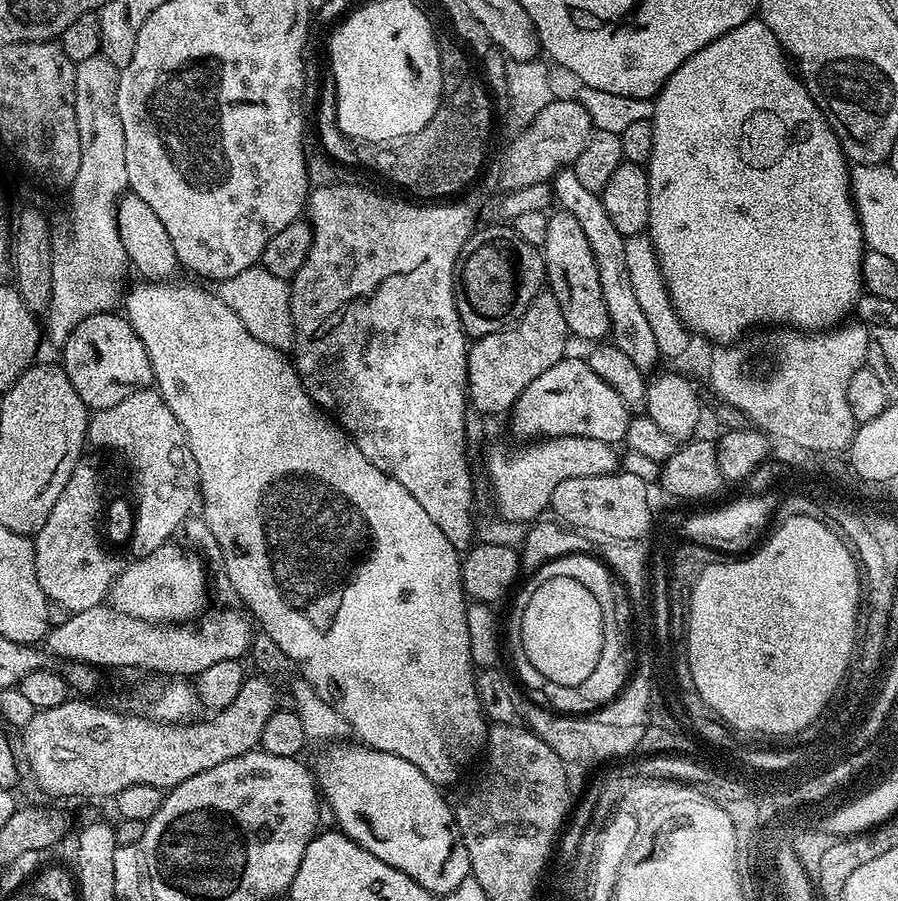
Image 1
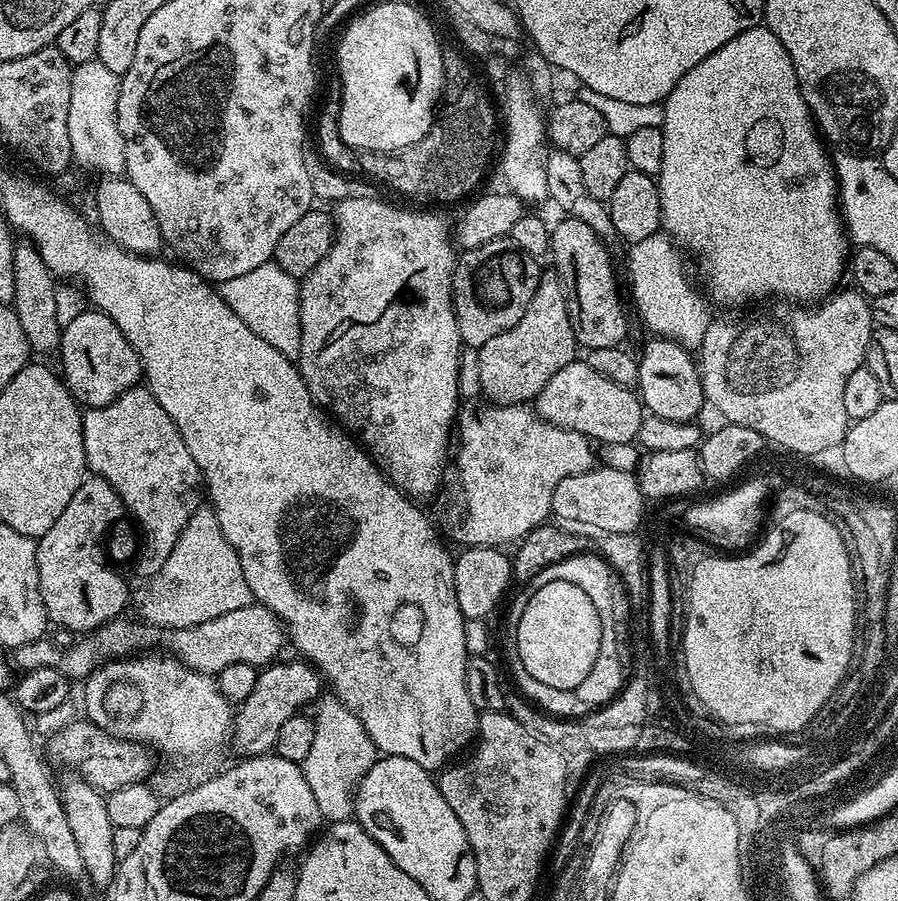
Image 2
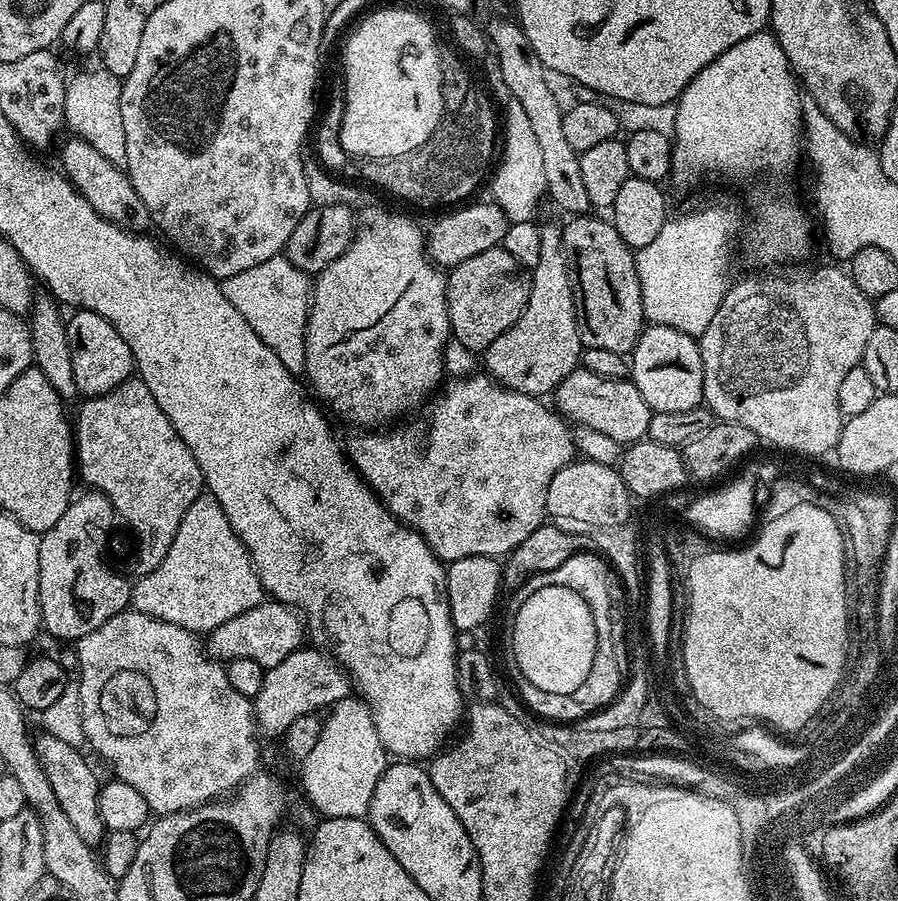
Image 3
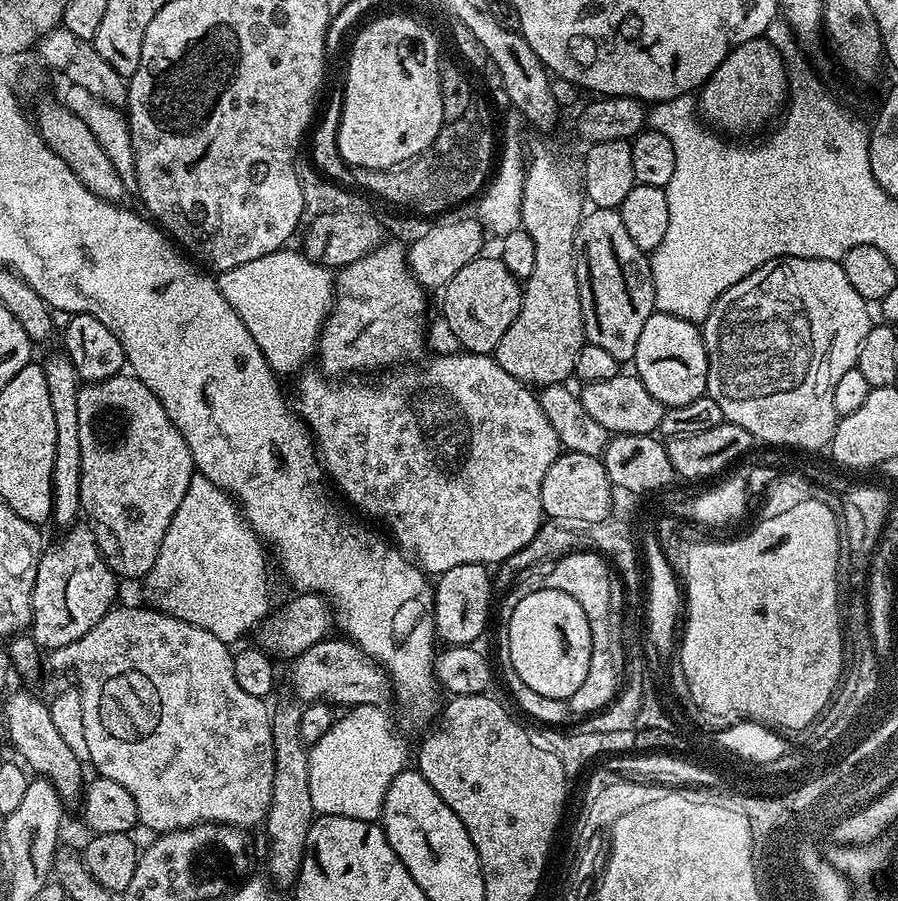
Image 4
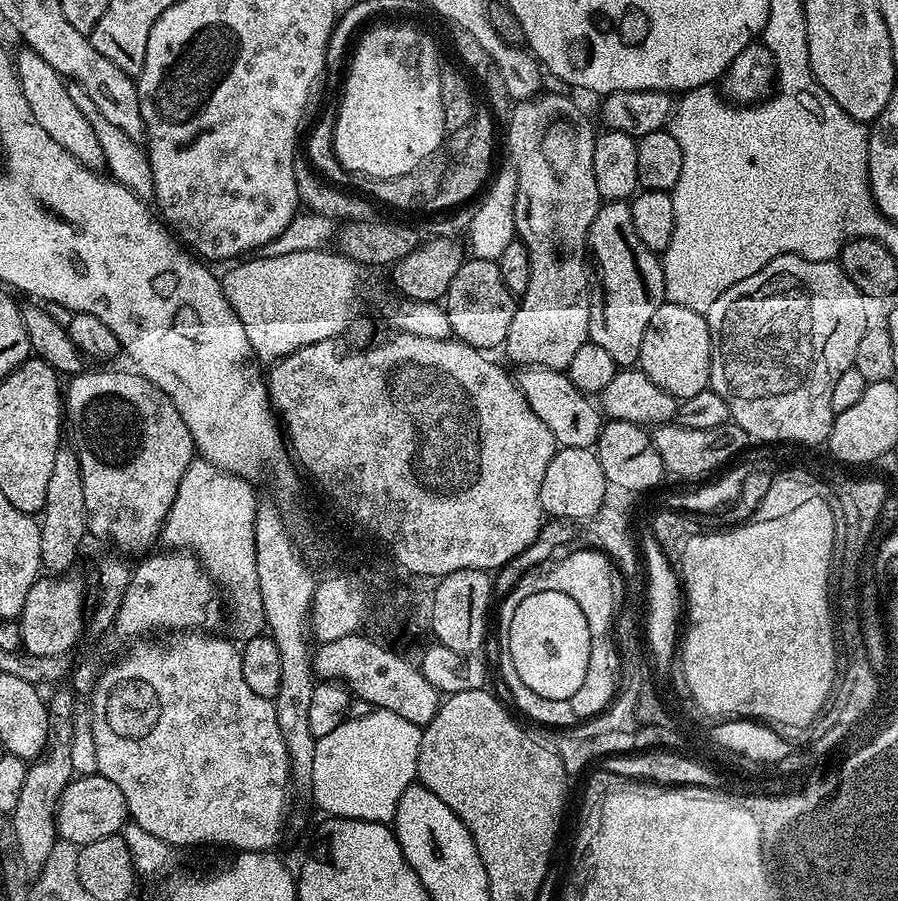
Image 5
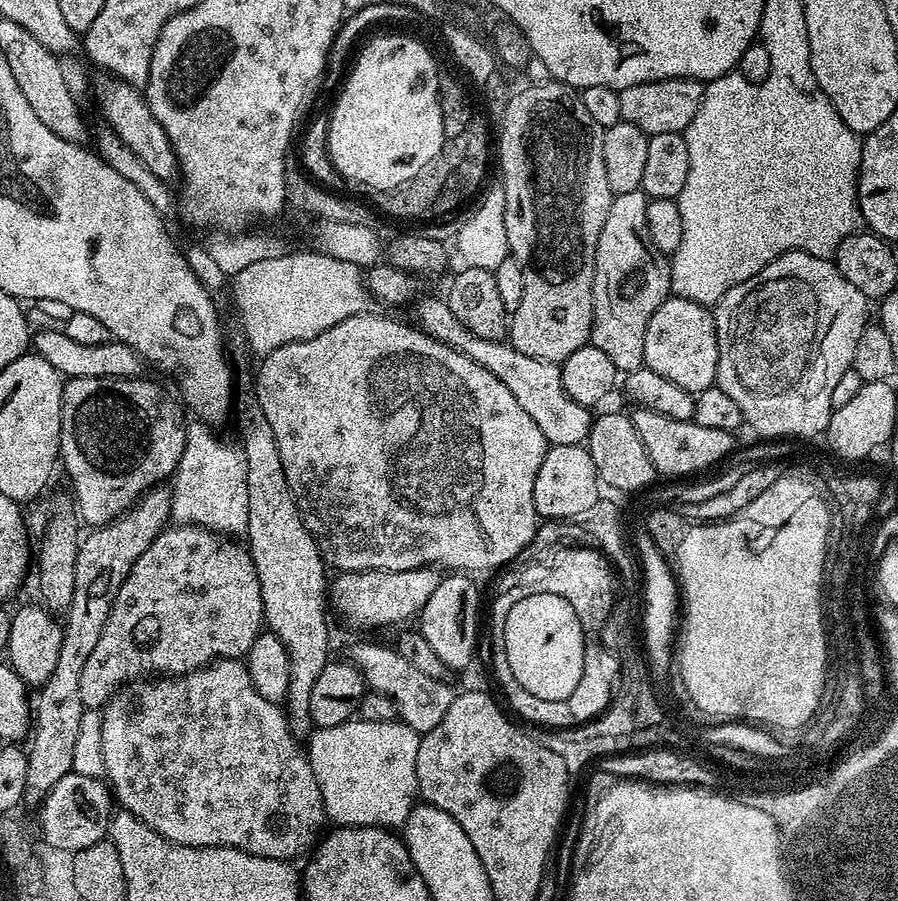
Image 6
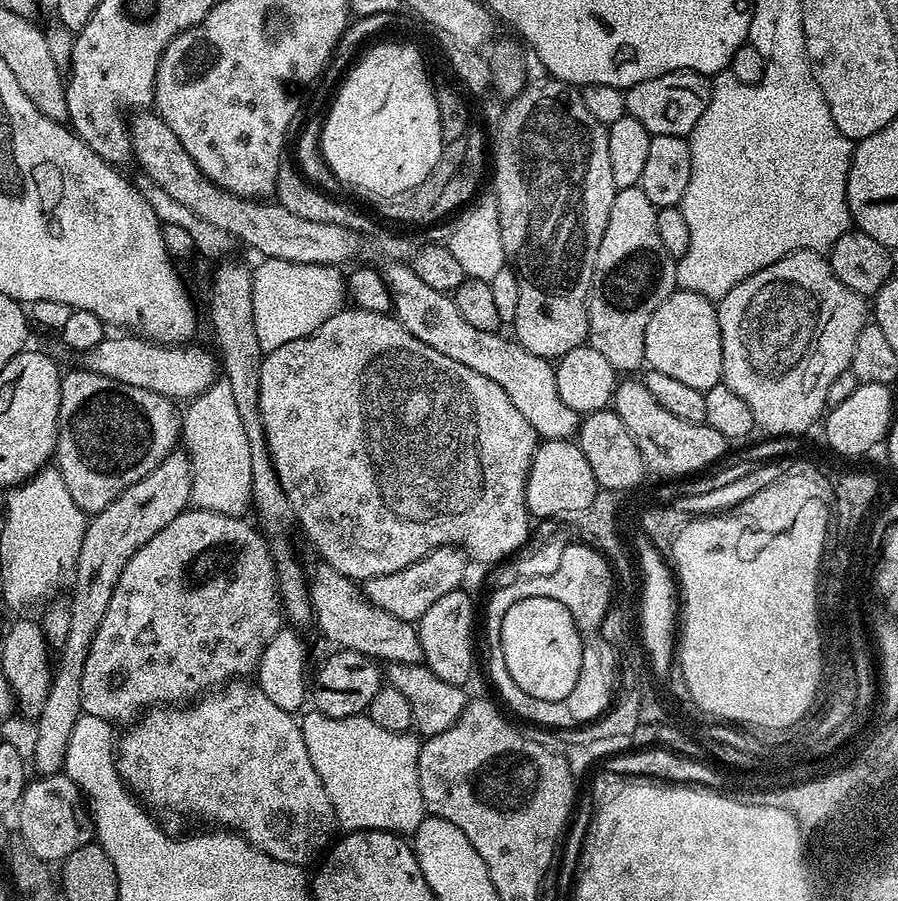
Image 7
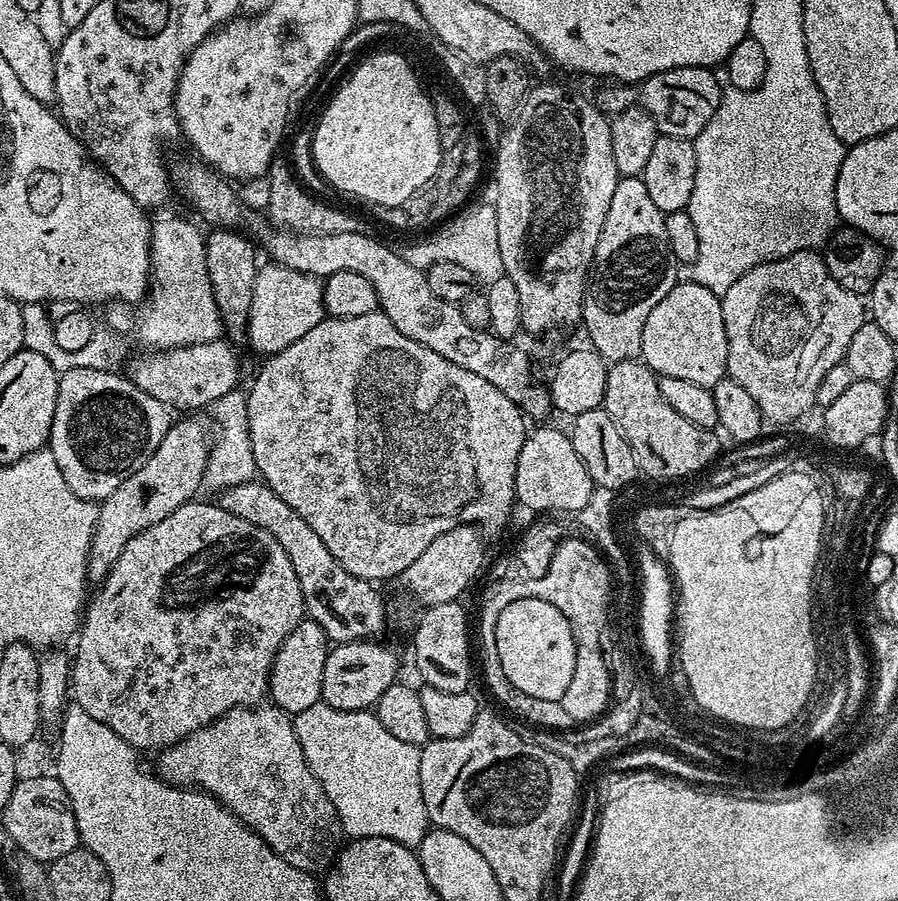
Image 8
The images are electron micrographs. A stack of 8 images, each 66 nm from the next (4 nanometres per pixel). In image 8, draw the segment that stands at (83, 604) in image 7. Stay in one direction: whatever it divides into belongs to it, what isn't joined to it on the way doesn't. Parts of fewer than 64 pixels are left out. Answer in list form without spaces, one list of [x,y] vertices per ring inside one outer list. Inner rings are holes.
[[[188,414],[180,421],[169,423],[162,442],[158,442],[158,450],[142,466],[142,470],[134,470],[110,498],[99,505],[100,513],[94,530],[94,538],[88,555],[88,583],[92,586],[103,584],[110,574],[114,562],[118,562],[118,554],[126,550],[126,542],[142,530],[154,526],[154,522],[162,522],[162,518],[170,518],[178,506],[195,501],[196,491],[201,490],[204,483],[210,439],[208,440],[207,419],[199,420],[196,414]]]

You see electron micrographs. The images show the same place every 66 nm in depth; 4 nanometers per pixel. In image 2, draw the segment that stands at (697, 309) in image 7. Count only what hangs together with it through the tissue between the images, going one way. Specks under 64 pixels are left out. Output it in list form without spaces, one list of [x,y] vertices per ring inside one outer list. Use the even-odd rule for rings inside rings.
[[[663,338],[649,339],[649,344],[641,352],[638,352],[638,378],[636,388],[638,395],[647,411],[658,418],[670,418],[670,422],[695,421],[696,415],[706,408],[704,399],[704,387],[700,381],[700,370],[693,353],[684,345],[676,343],[675,340]]]

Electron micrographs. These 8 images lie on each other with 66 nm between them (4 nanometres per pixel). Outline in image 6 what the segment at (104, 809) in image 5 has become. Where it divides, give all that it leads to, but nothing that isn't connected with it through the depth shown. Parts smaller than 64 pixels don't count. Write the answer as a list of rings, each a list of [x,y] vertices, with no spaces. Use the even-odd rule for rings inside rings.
[[[71,771],[66,778],[58,778],[38,806],[40,832],[47,847],[57,847],[76,853],[94,845],[109,835],[114,815],[114,797],[103,779],[83,776]]]

